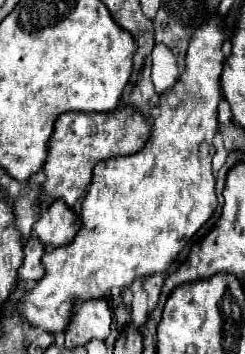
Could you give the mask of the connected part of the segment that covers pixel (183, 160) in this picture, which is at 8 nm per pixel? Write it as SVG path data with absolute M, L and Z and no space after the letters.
M212 16L206 24L202 24L202 28L194 32L194 40L190 40L184 74L170 90L160 94L160 112L152 122L152 136L146 146L136 154L108 158L96 164L94 180L82 202L80 230L76 232L70 244L58 246L42 256L46 274L34 284L32 290L26 292L18 308L18 312L30 326L50 334L66 332L72 320L72 310L78 302L108 298L112 288L124 290L140 276L146 278L150 274L164 272L176 260L186 242L212 216L218 204L214 188L216 180L212 180L212 138L218 132L216 108L222 94L218 78L224 64L220 48L226 38L226 30L222 28L222 20L218 16Z

